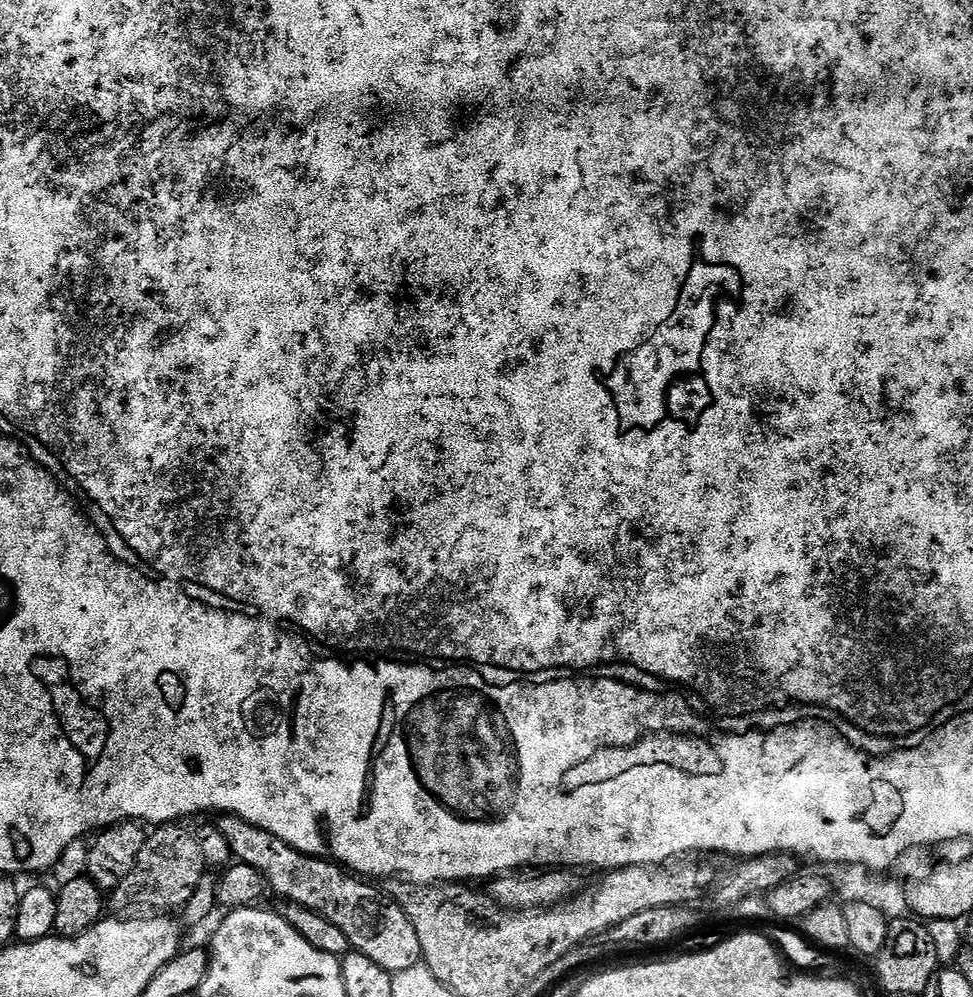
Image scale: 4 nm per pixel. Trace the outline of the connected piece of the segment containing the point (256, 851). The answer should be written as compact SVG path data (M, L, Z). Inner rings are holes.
M220 818L215 826L230 842L233 857L246 866L254 866L264 875L267 887L272 888L293 905L300 905L328 919L346 934L351 947L357 952L374 958L382 970L397 973L419 965L422 957L418 934L406 914L383 891L371 888L371 883L349 874L341 865L319 856L307 856L294 850L286 842L274 838L274 834L263 832L247 824L245 820Z

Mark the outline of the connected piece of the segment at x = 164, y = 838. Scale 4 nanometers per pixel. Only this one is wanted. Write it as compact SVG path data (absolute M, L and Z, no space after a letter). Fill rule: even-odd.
M175 823L157 827L153 832L156 833L145 839L134 870L130 870L130 874L126 874L126 878L111 893L114 907L128 908L137 904L140 908L148 908L144 910L180 910L190 902L194 890L198 890L198 882L202 882L206 874L206 865L195 831L187 832L184 826Z

